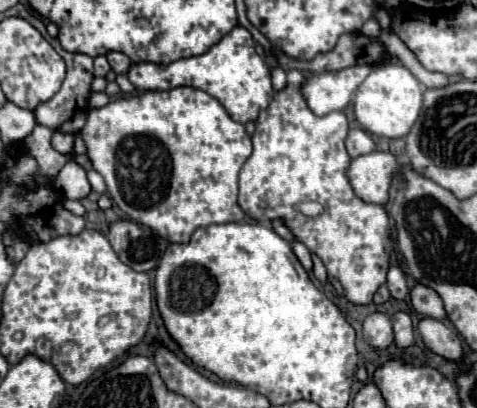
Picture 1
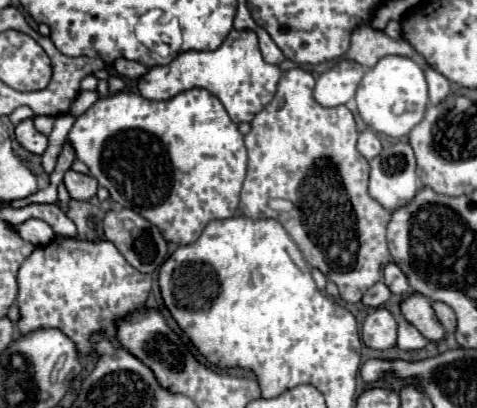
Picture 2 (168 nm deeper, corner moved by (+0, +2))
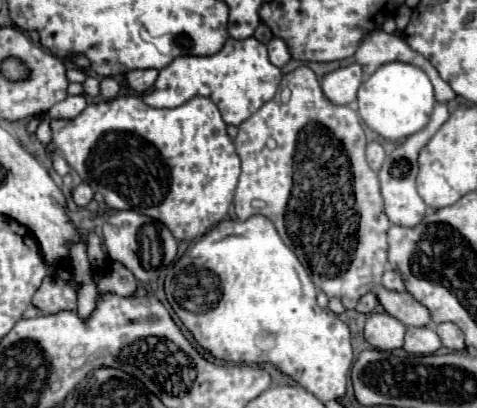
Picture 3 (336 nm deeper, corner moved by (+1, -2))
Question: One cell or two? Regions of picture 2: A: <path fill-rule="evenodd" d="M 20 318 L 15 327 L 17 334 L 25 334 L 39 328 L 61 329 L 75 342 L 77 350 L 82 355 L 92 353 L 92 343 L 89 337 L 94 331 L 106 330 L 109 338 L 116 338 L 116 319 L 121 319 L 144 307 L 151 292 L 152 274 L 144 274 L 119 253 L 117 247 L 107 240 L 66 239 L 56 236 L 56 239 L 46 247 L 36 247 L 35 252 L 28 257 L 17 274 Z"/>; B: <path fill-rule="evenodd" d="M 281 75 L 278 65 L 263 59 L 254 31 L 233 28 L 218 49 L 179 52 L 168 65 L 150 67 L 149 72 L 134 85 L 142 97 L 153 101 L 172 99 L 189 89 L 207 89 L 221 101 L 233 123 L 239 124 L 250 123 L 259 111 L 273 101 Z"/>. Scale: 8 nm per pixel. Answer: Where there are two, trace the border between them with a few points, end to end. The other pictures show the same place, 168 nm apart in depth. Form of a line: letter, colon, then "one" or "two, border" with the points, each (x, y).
A: one
B: one

